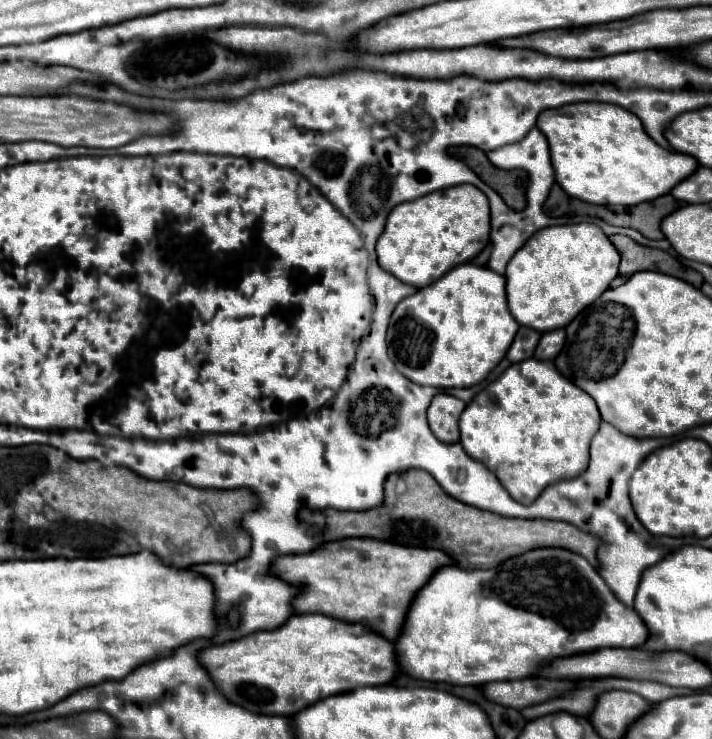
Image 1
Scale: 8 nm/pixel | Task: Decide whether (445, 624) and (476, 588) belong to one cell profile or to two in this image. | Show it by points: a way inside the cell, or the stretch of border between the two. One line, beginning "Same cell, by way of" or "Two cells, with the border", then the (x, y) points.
Same cell, by way of (451, 624), (462, 594)

